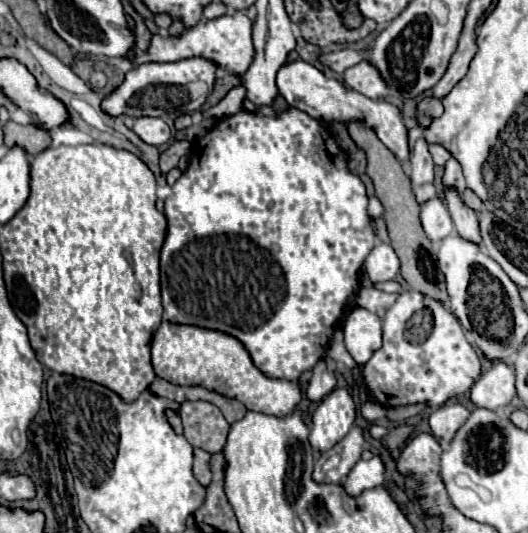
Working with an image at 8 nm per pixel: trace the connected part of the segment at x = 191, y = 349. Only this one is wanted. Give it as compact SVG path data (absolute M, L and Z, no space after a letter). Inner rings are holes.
M163 321L153 335L151 361L159 377L175 385L203 385L227 397L239 399L249 411L259 411L275 417L289 415L301 401L301 385L287 379L271 379L261 373L245 349L245 345L223 331L213 331L197 325L177 325Z

